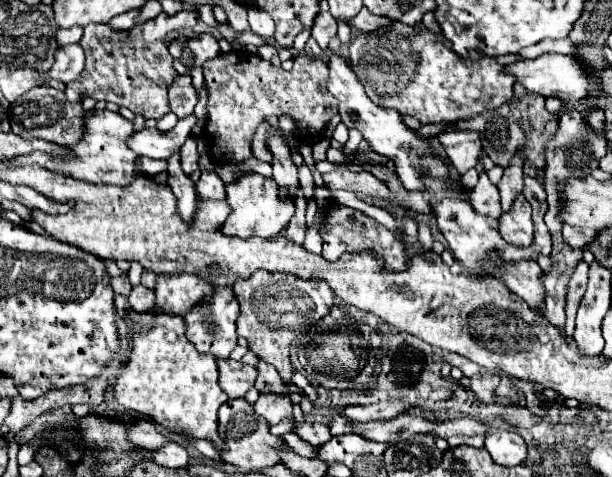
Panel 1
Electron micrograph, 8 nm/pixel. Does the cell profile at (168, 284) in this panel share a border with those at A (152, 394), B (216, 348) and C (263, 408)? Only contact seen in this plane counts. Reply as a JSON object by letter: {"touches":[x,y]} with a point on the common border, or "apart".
{"A":{"touches":[173,314]},"B":{"touches":[201,302]},"C":"apart"}

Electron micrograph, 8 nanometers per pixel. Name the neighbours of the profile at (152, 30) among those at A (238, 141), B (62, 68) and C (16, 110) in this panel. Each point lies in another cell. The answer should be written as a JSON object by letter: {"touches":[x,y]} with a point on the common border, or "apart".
{"A":"apart","B":{"touches":[84,63]},"C":{"touches":[69,100]}}

